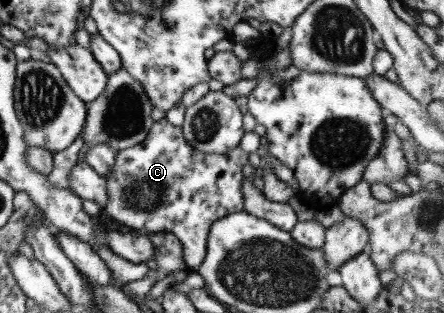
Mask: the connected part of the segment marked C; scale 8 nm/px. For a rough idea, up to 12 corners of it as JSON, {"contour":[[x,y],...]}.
{"contour":[[157,120],[117,151],[111,219],[171,232],[188,271],[244,210],[250,153],[203,153]]}

